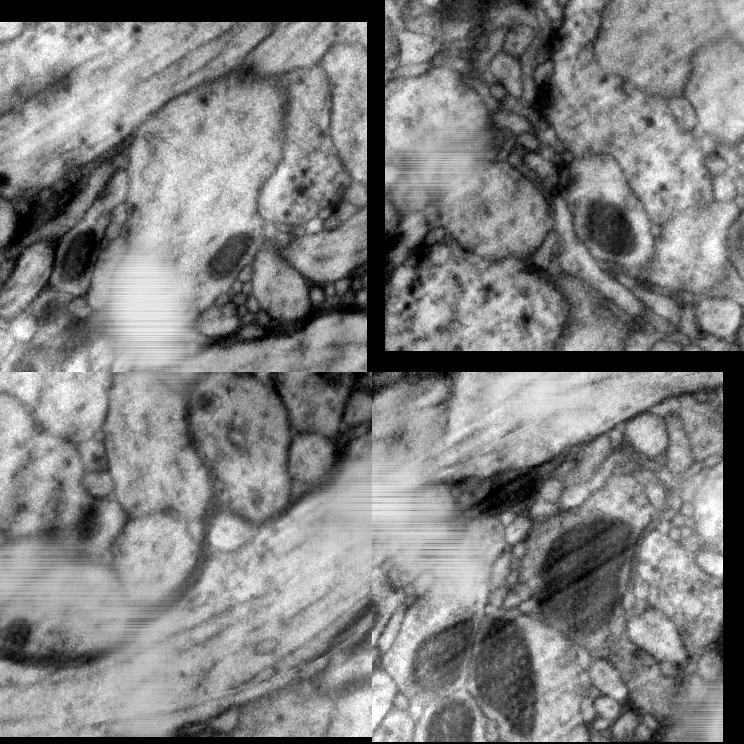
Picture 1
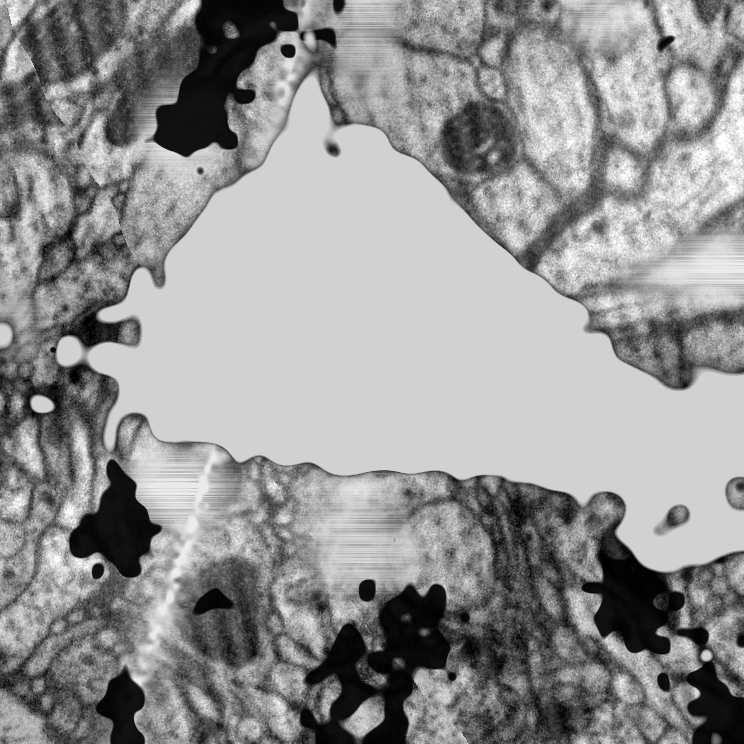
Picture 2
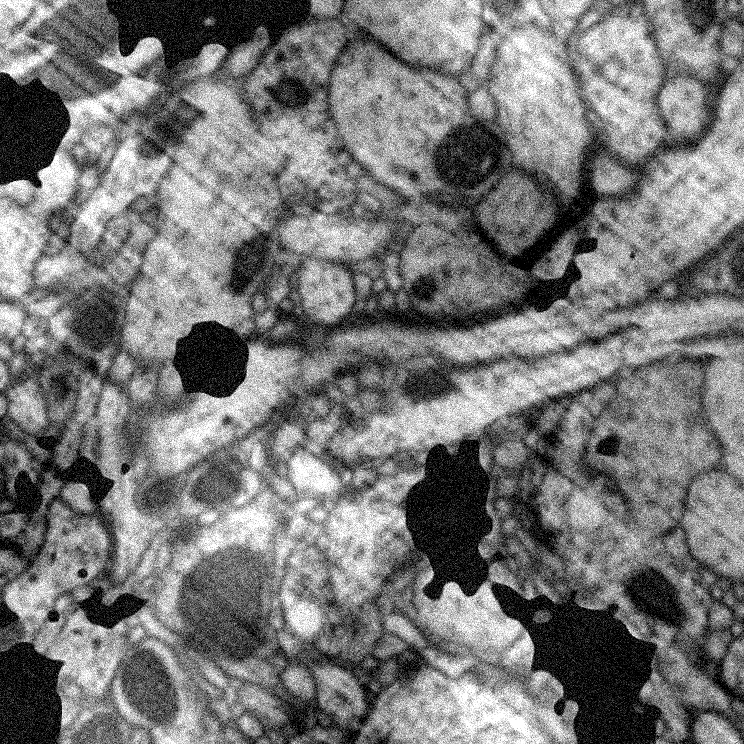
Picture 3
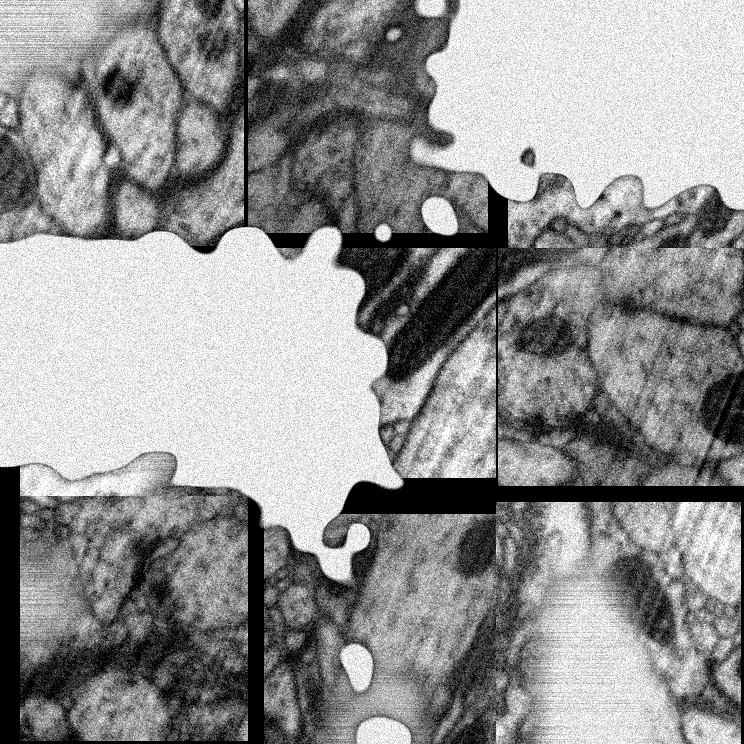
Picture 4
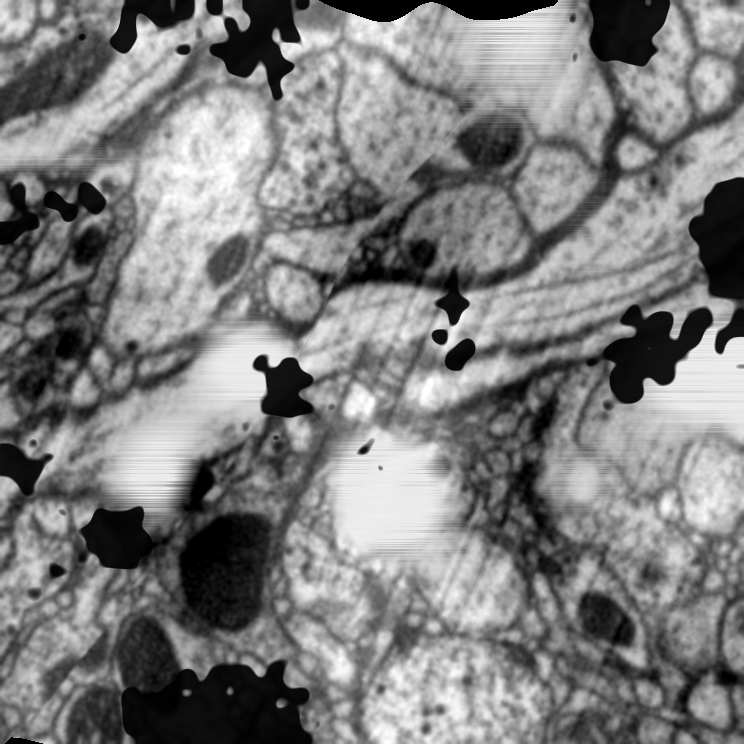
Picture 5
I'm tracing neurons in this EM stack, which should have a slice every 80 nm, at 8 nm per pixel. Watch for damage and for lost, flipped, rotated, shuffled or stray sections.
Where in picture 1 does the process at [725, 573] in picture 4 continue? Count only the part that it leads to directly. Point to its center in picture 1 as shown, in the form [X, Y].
[733, 92]

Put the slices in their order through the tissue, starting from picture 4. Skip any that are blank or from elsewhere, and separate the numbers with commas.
4, 2, 3, 5, 1

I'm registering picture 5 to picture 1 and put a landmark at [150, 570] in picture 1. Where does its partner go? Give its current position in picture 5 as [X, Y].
[553, 182]

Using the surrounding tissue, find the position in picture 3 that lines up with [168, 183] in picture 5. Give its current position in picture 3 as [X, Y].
[196, 171]

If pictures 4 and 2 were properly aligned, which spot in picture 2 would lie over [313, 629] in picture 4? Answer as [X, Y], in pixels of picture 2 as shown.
[58, 391]

